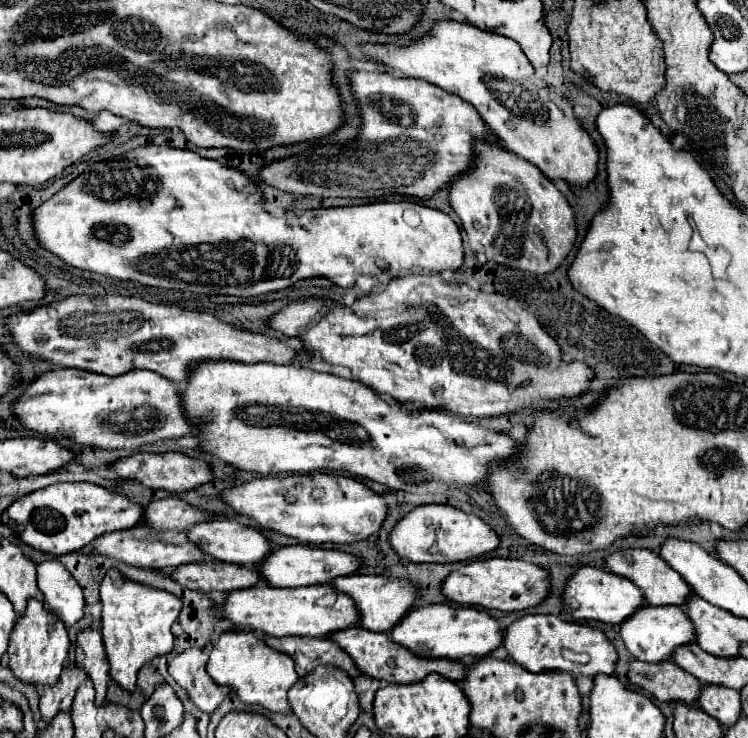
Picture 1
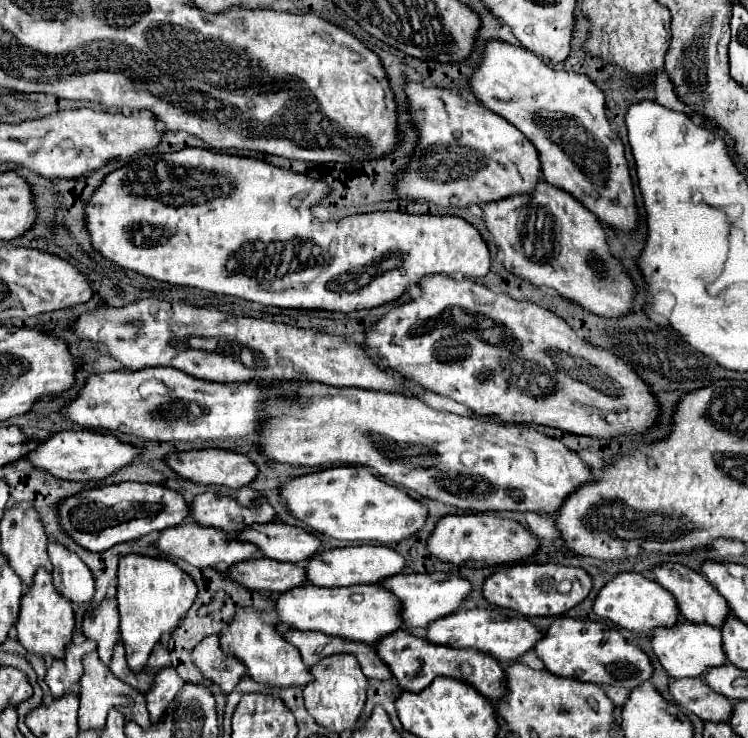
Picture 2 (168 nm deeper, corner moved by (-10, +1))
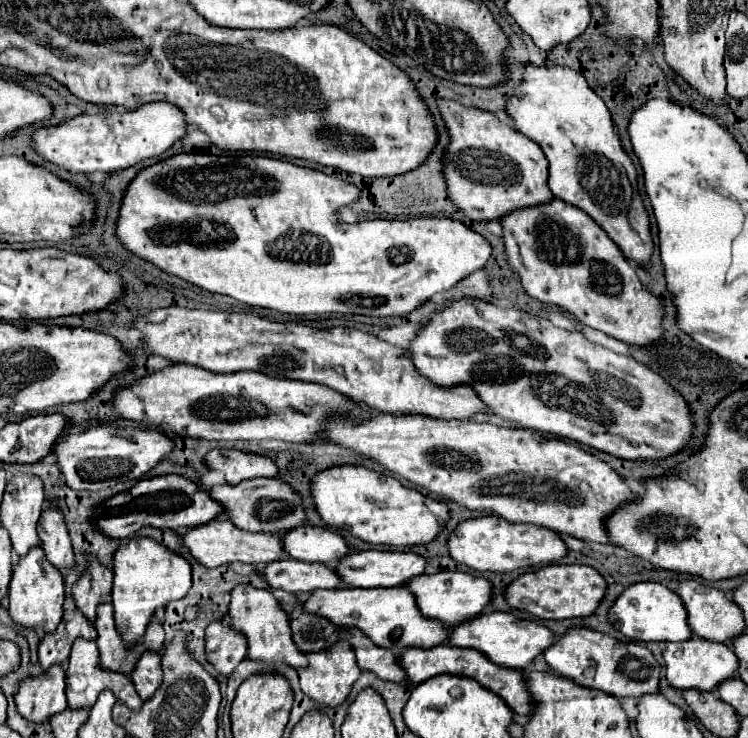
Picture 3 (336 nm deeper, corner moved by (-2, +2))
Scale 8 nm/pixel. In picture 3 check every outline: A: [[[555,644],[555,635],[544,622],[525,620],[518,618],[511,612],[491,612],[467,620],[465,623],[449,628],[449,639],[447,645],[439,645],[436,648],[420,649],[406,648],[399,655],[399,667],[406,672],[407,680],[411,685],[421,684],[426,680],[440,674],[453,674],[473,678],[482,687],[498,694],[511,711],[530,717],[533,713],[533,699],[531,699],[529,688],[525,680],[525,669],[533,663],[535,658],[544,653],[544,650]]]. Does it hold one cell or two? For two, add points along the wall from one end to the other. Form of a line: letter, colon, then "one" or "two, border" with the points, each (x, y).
A: two, border (447, 645), (477, 649), (498, 665), (524, 671)

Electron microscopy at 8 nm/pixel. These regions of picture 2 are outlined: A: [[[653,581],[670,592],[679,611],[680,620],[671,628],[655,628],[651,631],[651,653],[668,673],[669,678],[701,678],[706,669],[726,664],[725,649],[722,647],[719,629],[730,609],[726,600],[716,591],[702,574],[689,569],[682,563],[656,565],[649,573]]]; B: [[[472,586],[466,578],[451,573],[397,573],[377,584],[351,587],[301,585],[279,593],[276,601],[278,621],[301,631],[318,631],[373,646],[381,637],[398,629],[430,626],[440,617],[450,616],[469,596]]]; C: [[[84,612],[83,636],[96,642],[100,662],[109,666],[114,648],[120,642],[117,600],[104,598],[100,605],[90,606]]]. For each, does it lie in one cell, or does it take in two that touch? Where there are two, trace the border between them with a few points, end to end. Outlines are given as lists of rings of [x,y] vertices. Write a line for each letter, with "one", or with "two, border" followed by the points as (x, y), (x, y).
A: two, border (680, 619), (690, 620), (694, 623), (708, 623), (719, 627)
B: two, border (377, 585), (385, 588), (396, 599), (399, 604), (400, 620), (405, 627)
C: one

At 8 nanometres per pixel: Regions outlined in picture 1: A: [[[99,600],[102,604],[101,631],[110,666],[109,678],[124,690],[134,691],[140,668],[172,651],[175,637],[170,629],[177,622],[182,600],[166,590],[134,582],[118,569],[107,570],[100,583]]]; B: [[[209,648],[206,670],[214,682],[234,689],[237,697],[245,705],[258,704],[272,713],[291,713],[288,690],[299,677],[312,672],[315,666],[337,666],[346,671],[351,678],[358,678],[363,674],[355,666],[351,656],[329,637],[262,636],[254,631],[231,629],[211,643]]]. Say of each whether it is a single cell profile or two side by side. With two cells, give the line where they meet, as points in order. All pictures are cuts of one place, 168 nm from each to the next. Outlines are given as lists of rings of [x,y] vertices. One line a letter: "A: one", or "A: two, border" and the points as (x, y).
A: one
B: two, border (263, 636), (270, 648), (282, 651), (291, 658), (295, 672), (299, 676)

